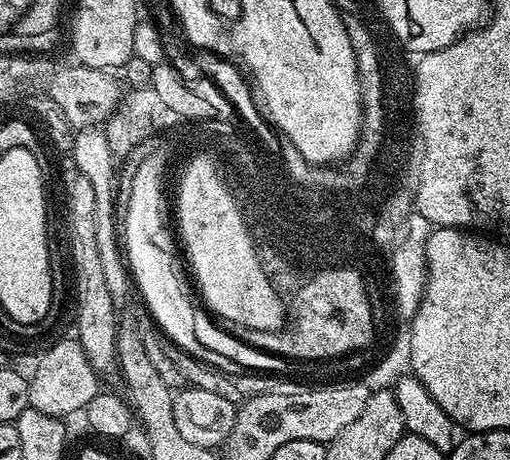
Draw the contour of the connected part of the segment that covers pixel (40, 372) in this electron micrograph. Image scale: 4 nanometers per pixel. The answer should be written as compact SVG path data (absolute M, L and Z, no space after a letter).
M69 336L54 346L48 346L40 351L41 359L29 378L29 404L32 409L47 416L65 420L68 419L68 414L73 414L76 410L77 413L84 411L85 406L91 404L91 400L95 400L99 392L99 375L87 360L76 337Z

